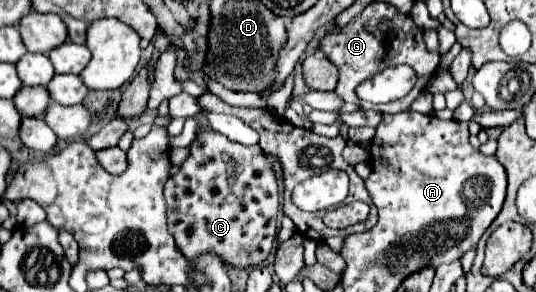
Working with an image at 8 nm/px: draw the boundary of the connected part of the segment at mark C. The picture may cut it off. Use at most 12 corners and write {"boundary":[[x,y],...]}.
{"boundary":[[210,128],[168,178],[168,230],[188,258],[254,268],[278,184],[260,146]]}

